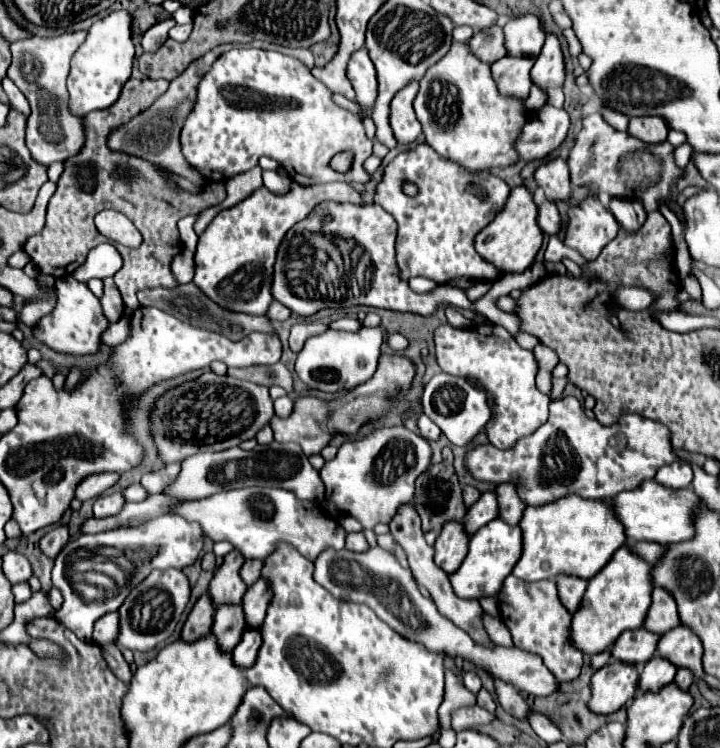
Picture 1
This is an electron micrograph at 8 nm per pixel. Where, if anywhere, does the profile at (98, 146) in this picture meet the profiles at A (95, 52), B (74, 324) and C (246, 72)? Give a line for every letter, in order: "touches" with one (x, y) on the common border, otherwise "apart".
A: touches (112, 104)
B: touches (64, 276)
C: touches (215, 181)

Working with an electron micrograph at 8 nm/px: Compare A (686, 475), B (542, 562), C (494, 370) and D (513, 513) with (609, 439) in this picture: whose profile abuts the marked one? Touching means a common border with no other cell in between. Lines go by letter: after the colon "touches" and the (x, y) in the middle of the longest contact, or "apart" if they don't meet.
A: touches (665, 465)
B: touches (567, 495)
C: touches (525, 435)
D: touches (517, 490)

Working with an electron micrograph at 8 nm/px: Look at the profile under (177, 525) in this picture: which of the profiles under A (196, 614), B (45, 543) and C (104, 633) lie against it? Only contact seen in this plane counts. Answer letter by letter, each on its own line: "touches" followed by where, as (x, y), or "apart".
A: apart
B: touches (62, 548)
C: touches (96, 621)

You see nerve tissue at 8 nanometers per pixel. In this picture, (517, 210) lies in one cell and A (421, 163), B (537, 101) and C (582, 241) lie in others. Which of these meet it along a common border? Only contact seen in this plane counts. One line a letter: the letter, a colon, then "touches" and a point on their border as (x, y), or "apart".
A: touches (480, 232)
B: apart
C: apart

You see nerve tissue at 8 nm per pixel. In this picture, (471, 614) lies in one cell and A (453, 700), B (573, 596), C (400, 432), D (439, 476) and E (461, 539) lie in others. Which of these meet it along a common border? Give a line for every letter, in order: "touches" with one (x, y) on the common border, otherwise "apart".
A: apart
B: apart
C: touches (398, 510)
D: touches (420, 518)
E: touches (436, 562)

